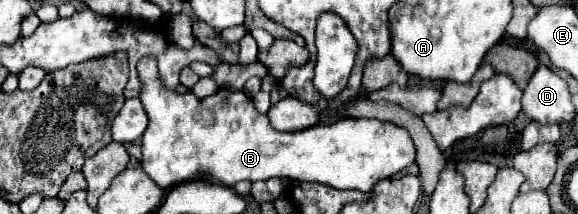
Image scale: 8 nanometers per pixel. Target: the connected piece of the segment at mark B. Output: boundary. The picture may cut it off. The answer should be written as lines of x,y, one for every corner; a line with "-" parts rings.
142,59
138,63
138,75
142,81
142,107
148,115
148,127
142,135
142,169
162,189
188,183
188,181
210,181
222,187
234,187
238,181
264,181
270,177
286,177
294,181
314,181
334,189
358,189
372,191
376,183
394,177
402,169
416,161
416,145
404,127
378,119
354,119
346,117
332,125
314,125
302,131
280,133
272,129
268,117
258,113
254,101
242,91
218,89
210,97
196,97
192,91
180,95
164,91
158,81
158,69
154,59

